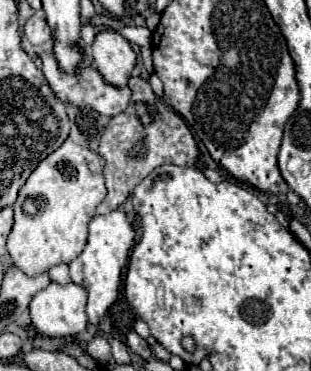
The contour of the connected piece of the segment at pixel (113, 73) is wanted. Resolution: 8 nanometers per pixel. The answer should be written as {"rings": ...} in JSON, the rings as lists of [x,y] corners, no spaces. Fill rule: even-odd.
{"rings":[[[101,30],[91,46],[91,58],[105,82],[113,86],[127,86],[137,54],[133,52],[131,42],[119,32]]]}

